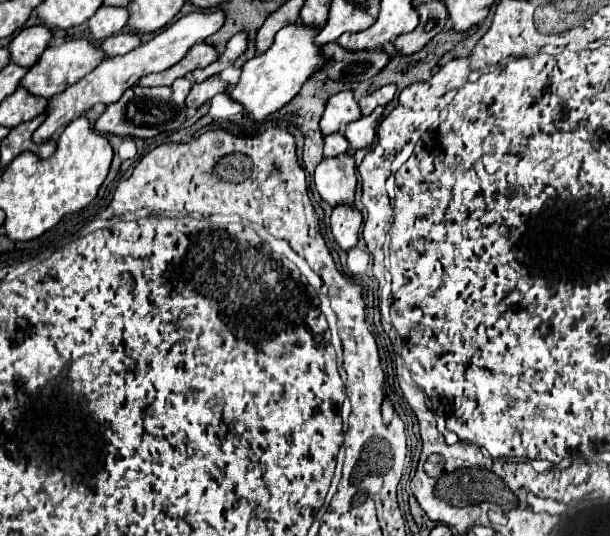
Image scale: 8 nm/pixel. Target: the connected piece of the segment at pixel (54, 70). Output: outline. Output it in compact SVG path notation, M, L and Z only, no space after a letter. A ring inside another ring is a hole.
M77 38L77 40L69 40L69 42L63 42L55 48L47 48L39 62L35 62L33 68L29 68L29 72L21 78L21 88L25 88L27 92L35 94L35 96L41 96L41 98L51 98L53 94L65 90L67 86L79 82L85 74L89 74L93 68L99 66L99 62L103 60L103 54L101 50L91 44L89 40L85 38Z

